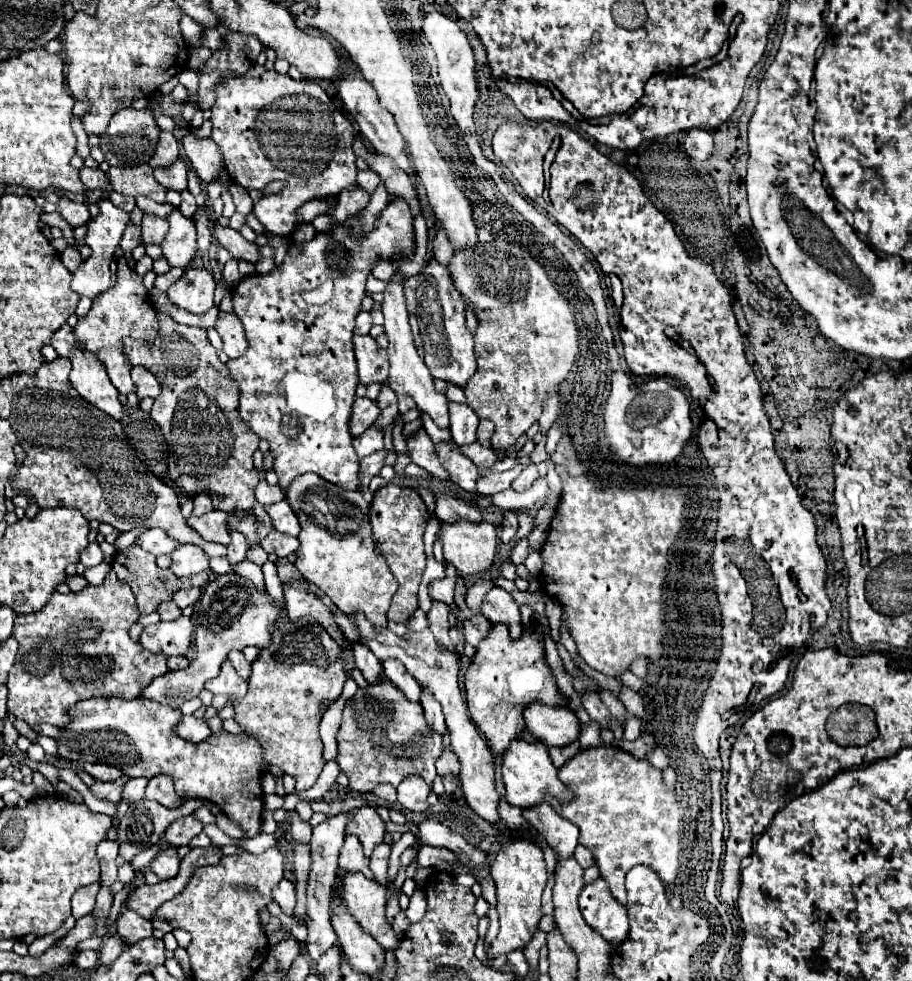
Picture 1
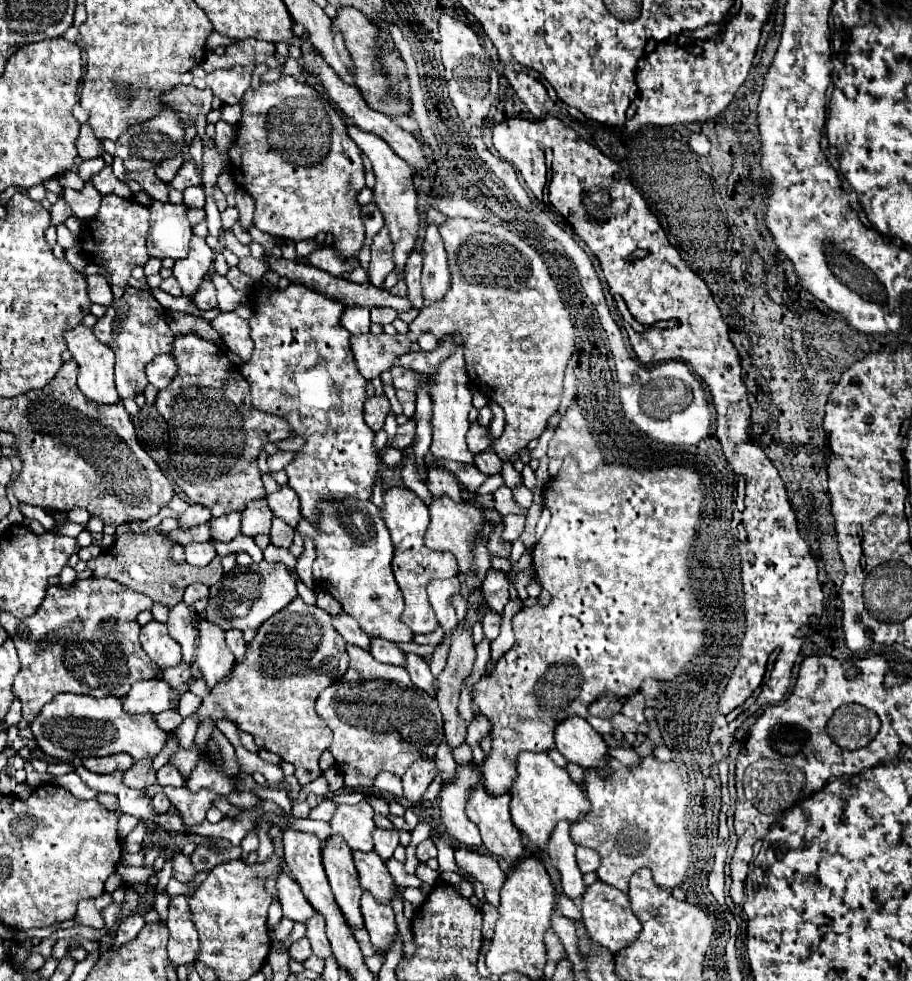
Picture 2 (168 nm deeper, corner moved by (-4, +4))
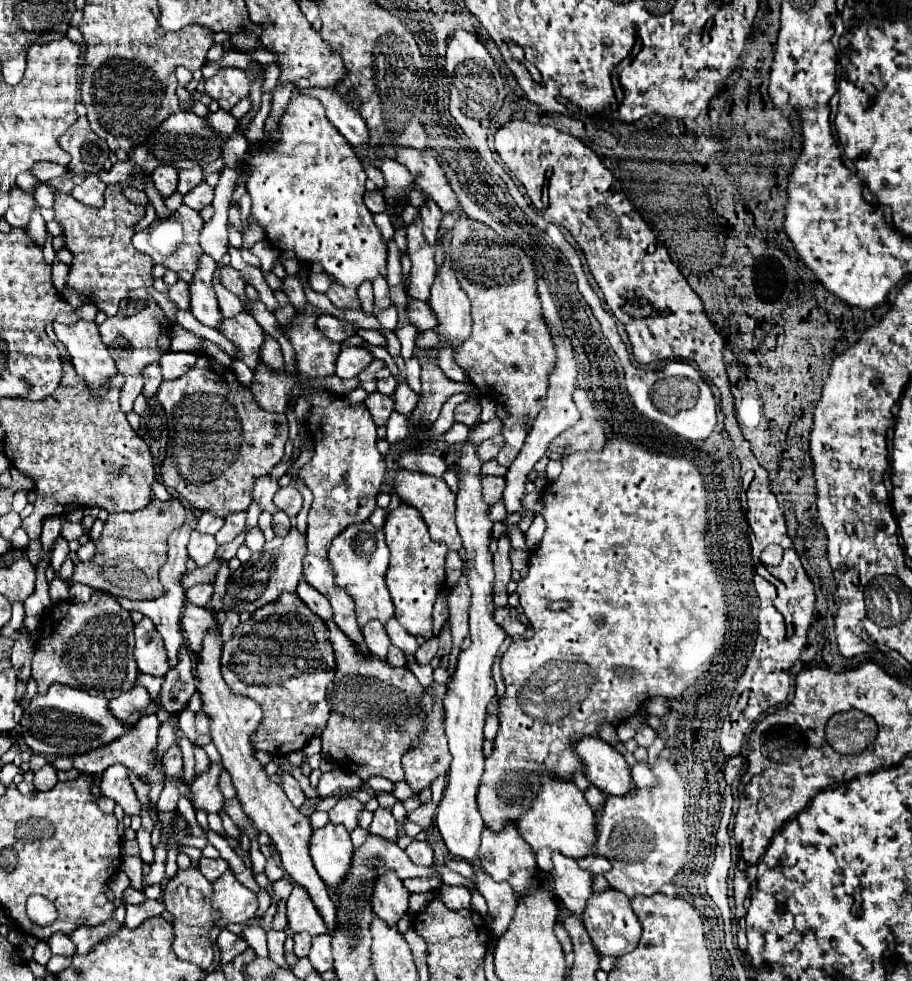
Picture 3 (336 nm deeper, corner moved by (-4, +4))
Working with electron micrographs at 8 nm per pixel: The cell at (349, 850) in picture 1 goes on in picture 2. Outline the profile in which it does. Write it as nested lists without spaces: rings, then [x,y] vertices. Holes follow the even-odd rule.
[[[354,850],[352,856],[356,870],[360,874],[360,886],[364,890],[370,890],[378,902],[390,902],[396,886],[382,858],[374,850],[372,852]]]

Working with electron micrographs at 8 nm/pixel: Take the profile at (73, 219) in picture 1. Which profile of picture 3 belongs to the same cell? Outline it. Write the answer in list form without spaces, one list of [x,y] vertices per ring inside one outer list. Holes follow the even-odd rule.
[[[94,176],[94,178],[86,178],[82,184],[74,186],[72,196],[86,206],[100,208],[104,202],[104,188],[106,188],[104,182],[100,182],[100,178]]]

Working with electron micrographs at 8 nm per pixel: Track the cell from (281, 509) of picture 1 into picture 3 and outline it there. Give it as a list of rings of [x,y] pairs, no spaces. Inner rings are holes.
[[[290,484],[290,486],[278,490],[278,494],[274,496],[274,504],[278,506],[278,510],[284,510],[292,518],[302,508],[302,494],[298,492],[298,488],[294,484]]]

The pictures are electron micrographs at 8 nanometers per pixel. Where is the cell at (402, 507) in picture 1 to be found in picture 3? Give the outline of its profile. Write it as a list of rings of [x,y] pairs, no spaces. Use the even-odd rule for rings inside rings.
[[[398,506],[388,514],[384,534],[386,534],[386,544],[390,548],[386,586],[396,608],[396,618],[412,636],[422,636],[424,640],[428,640],[434,636],[432,606],[446,582],[444,558],[448,548],[444,542],[436,542],[430,538],[426,524],[418,518],[416,510],[410,510],[410,506]]]

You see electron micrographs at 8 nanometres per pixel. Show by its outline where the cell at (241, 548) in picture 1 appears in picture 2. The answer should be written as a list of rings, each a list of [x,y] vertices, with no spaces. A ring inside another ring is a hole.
[[[266,500],[250,502],[250,506],[246,506],[246,510],[242,512],[242,534],[244,536],[262,534],[266,532],[266,528],[270,528],[270,520],[272,512],[268,510]]]

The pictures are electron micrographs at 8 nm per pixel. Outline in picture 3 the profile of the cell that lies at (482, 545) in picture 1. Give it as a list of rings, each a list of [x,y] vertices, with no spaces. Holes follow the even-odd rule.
[[[398,470],[396,476],[394,476],[392,492],[398,494],[402,504],[414,506],[420,512],[420,516],[426,522],[428,532],[434,540],[444,542],[450,550],[460,550],[462,548],[462,540],[458,538],[458,530],[454,526],[454,492],[446,486],[446,482],[442,478],[428,476],[428,474],[422,474],[422,472]]]

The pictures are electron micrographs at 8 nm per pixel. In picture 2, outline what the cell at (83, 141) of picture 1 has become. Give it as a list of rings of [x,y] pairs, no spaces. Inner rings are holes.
[[[82,124],[76,148],[78,148],[78,156],[84,158],[84,160],[90,160],[90,158],[96,158],[96,156],[104,154],[104,148],[102,148],[100,140],[92,134],[92,130],[90,130],[88,124]]]

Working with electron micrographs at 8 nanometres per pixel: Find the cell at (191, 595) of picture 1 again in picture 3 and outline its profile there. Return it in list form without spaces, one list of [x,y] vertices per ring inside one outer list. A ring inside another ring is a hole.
[[[196,584],[186,592],[186,600],[202,608],[210,604],[210,598],[212,598],[212,584]]]

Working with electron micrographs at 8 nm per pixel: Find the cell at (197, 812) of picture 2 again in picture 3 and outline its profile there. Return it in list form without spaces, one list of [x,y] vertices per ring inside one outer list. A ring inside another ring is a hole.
[[[212,762],[210,768],[202,774],[196,776],[194,784],[190,786],[192,792],[192,802],[202,808],[206,814],[208,812],[218,812],[222,810],[224,804],[224,796],[218,788],[218,780],[220,780],[220,772],[222,772],[222,764]]]

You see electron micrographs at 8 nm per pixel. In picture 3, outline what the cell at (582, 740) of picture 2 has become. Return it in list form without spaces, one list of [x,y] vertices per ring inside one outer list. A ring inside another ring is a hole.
[[[582,738],[576,746],[582,762],[584,762],[584,774],[586,778],[606,796],[630,796],[636,788],[632,774],[630,774],[630,766],[626,764],[624,756],[614,750],[610,744],[606,744],[600,738]]]

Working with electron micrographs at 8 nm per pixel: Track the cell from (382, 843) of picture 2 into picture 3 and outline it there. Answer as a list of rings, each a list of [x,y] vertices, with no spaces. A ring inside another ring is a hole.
[[[378,808],[374,812],[374,820],[370,824],[370,832],[378,834],[378,836],[384,836],[384,838],[394,838],[394,840],[398,838],[396,836],[396,820],[394,820],[390,808]]]

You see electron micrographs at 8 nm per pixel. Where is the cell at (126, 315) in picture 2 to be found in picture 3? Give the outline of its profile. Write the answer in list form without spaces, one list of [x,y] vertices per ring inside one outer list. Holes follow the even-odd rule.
[[[140,288],[138,298],[126,300],[114,318],[106,318],[106,322],[100,324],[100,336],[108,346],[118,372],[122,372],[126,378],[126,384],[120,392],[120,408],[124,414],[130,414],[136,396],[142,394],[142,370],[170,348],[170,328],[166,316],[162,314],[162,308],[156,304],[156,300],[148,294],[148,290],[144,292],[144,288]]]

